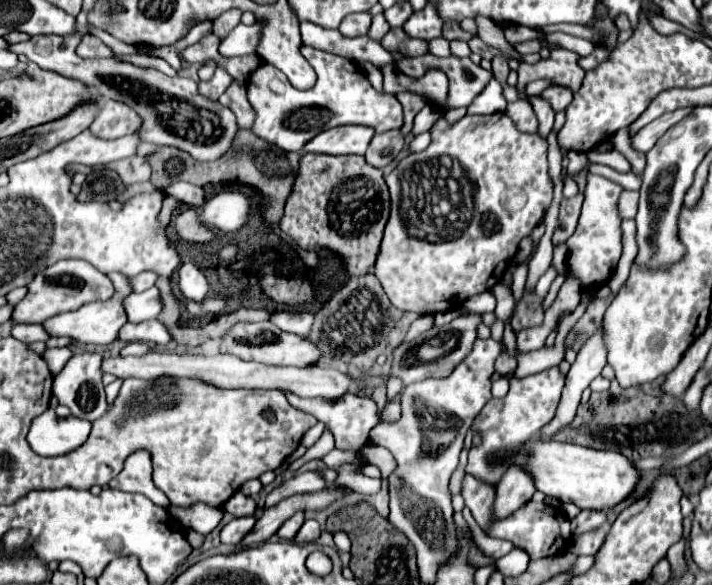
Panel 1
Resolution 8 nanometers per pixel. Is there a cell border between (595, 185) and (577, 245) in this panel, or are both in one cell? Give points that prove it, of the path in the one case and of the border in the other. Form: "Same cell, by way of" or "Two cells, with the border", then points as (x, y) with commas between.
Same cell, by way of (596, 229)

